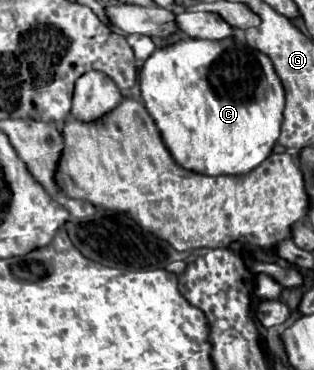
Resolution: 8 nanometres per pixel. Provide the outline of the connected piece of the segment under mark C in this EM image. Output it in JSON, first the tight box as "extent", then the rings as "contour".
{"extent":[139,36,285,176],"contour":[[[235,36],[215,42],[187,38],[155,50],[141,68],[139,86],[147,112],[155,120],[171,156],[179,166],[191,172],[207,176],[247,174],[273,152],[273,146],[279,140],[285,108],[281,80],[267,54],[249,48]]]}

